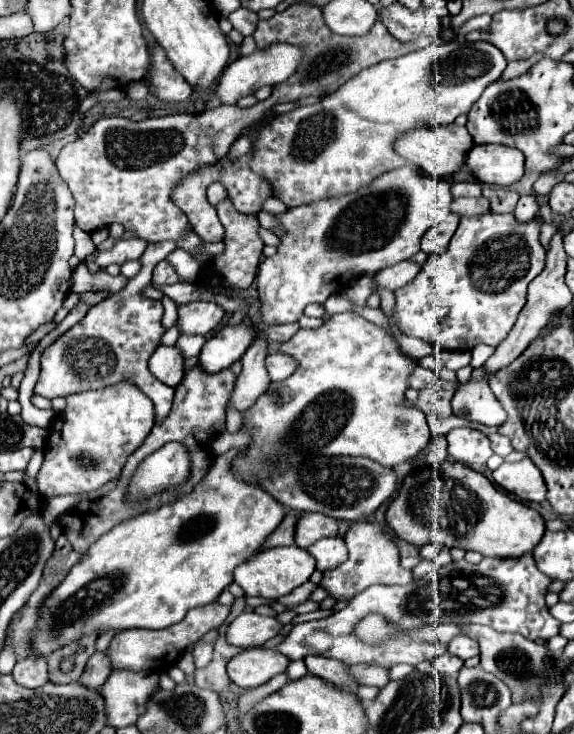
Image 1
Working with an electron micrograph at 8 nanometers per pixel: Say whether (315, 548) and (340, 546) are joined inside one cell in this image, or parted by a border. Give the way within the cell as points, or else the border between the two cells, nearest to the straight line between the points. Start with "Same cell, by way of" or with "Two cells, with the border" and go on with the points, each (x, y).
Same cell, by way of (337, 552)

